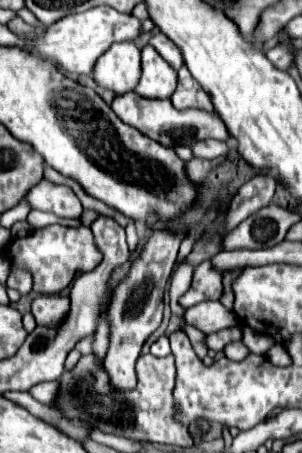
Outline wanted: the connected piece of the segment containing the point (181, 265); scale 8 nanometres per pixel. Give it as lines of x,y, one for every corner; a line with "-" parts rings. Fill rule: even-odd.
186,260
178,262
174,274
172,274
172,280
170,280
170,308
172,308
172,314
178,314
178,316
184,316
184,308
180,306
178,298
186,292
188,284
192,284
192,272
194,272
194,266
188,264

